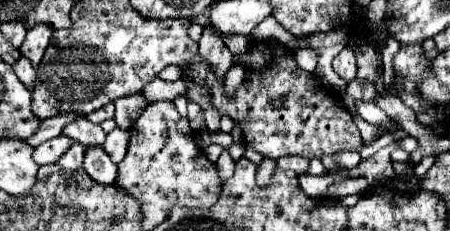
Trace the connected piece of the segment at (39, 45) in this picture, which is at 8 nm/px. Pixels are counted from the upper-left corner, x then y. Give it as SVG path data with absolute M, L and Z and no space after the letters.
M34 25L32 29L28 29L28 35L26 35L26 39L24 39L22 47L20 47L20 53L26 55L32 61L34 67L40 65L42 55L46 51L48 43L50 43L52 33L54 31L48 25Z

